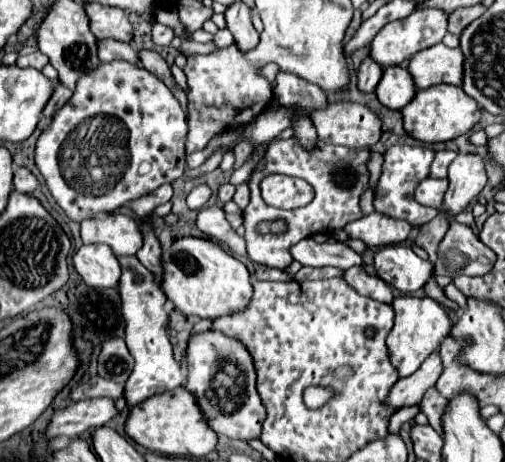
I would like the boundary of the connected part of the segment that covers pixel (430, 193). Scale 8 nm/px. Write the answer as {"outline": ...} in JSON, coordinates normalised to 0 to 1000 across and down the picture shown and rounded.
{"outline":[[[846,383],[842,392],[834,392],[834,396],[826,400],[826,409],[822,409],[822,431],[826,431],[834,444],[873,452],[877,426],[881,426],[881,413],[885,413],[885,400],[889,400],[885,387]]]}

